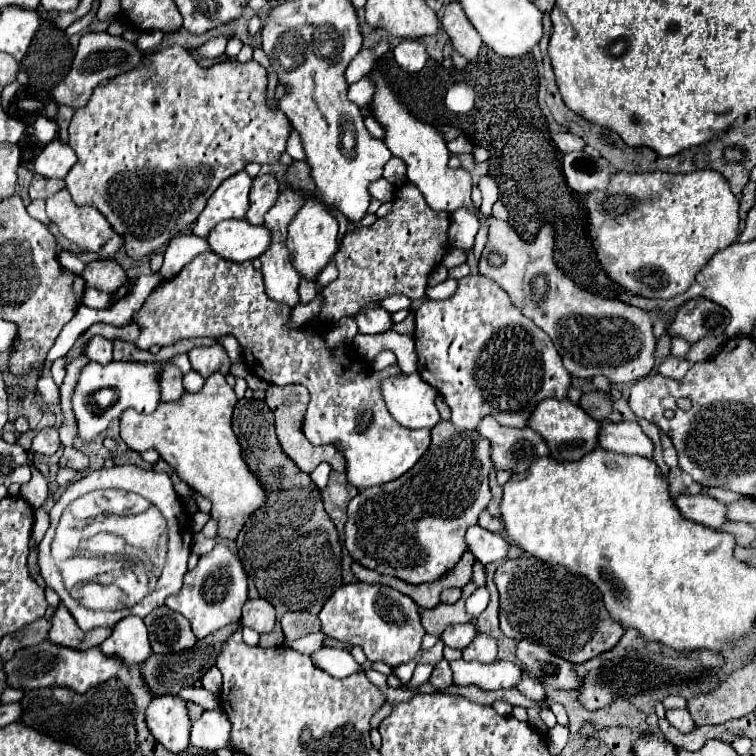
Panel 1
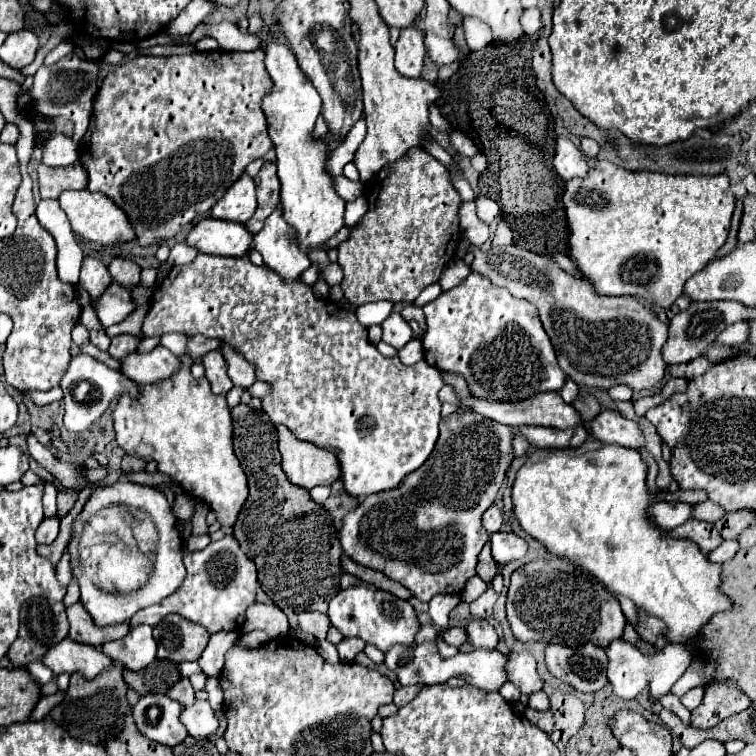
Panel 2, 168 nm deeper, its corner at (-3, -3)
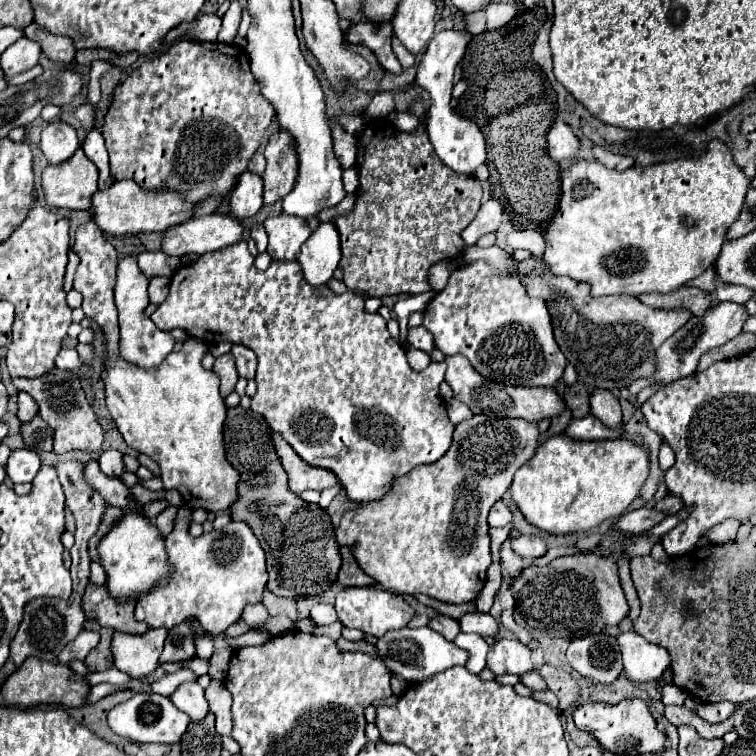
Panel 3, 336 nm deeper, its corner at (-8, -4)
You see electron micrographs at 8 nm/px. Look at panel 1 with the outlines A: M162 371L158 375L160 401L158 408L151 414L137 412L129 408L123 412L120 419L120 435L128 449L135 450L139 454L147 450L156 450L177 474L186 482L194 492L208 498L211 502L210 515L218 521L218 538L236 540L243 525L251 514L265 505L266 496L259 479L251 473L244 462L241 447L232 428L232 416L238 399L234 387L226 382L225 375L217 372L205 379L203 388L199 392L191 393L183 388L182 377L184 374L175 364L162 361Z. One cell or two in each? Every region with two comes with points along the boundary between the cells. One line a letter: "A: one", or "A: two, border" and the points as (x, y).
A: two, border (186, 391), (174, 401), (160, 401)

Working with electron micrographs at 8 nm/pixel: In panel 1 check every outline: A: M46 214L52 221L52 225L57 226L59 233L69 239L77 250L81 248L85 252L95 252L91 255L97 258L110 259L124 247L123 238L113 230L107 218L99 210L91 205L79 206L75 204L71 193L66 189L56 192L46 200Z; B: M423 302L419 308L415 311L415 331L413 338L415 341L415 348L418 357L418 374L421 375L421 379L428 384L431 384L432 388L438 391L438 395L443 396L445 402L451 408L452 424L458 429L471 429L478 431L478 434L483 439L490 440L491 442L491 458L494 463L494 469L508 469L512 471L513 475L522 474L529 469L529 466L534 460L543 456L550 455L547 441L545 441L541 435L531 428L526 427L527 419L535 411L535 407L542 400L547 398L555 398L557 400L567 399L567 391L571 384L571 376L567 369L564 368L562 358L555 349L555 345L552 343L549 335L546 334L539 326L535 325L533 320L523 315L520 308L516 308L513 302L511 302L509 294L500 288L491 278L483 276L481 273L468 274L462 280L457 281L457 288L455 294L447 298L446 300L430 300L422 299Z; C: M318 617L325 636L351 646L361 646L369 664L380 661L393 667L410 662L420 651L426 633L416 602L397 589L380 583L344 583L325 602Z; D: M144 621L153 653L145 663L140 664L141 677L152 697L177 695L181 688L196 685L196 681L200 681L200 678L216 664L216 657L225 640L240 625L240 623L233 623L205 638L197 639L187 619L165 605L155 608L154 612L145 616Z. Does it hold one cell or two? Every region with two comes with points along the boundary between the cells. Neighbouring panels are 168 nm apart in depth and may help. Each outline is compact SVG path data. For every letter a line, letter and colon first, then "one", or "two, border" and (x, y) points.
A: one
B: two, border (525, 427), (503, 425), (489, 415), (485, 416), (477, 424), (476, 429)
C: one
D: two, border (198, 639), (191, 647), (181, 651), (153, 653)

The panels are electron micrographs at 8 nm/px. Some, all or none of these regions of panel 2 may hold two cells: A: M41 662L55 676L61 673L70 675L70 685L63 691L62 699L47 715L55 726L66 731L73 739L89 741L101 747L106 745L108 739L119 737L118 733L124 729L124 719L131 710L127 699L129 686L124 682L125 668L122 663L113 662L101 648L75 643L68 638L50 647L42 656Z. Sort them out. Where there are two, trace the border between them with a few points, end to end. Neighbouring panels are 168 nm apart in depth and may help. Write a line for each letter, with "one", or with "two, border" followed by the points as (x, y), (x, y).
A: two, border (113, 662), (89, 680), (83, 678), (78, 673), (73, 673), (70, 676)

